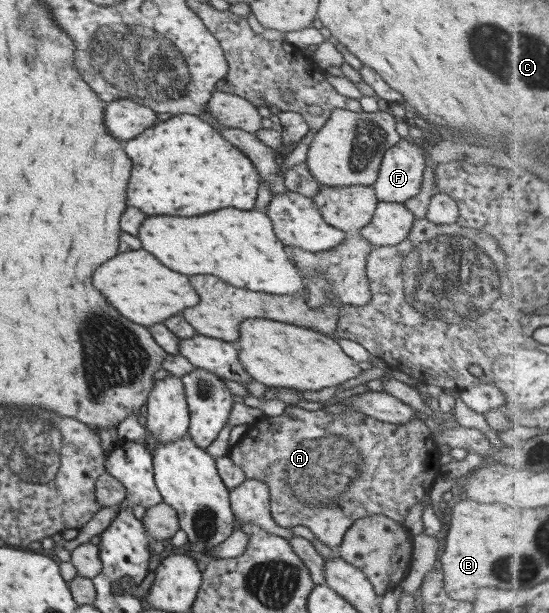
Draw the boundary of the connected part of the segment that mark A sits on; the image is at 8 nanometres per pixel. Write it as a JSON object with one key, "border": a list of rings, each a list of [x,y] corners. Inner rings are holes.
{"border":[[[289,405],[286,406],[282,415],[278,415],[278,417],[262,416],[260,420],[262,420],[262,423],[268,425],[268,429],[266,429],[266,431],[258,431],[254,424],[248,426],[240,439],[229,448],[226,456],[230,458],[230,461],[235,466],[239,466],[245,478],[254,478],[266,484],[269,495],[269,513],[275,524],[285,528],[302,525],[302,527],[309,529],[318,540],[324,543],[324,545],[327,545],[331,550],[337,549],[347,527],[350,527],[350,525],[354,523],[354,520],[360,519],[364,515],[369,516],[381,512],[395,522],[398,522],[398,524],[403,525],[404,517],[408,509],[410,509],[414,503],[418,503],[418,501],[427,494],[431,489],[434,478],[439,472],[437,462],[438,447],[435,445],[431,433],[428,428],[426,428],[426,425],[424,425],[423,420],[412,420],[406,422],[404,426],[394,429],[394,424],[373,419],[358,411],[347,411],[346,413],[338,415],[330,415],[324,414],[322,410],[318,411],[318,407],[306,407],[305,411],[302,407]]]}

